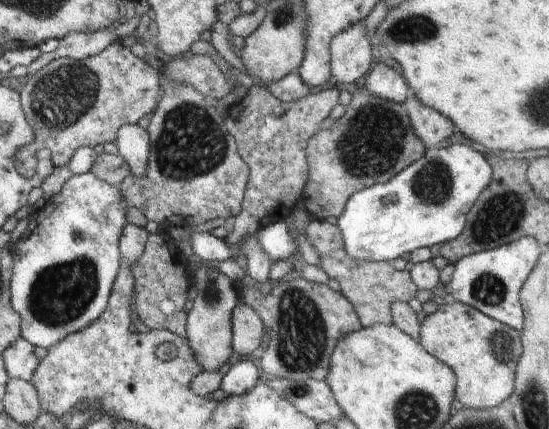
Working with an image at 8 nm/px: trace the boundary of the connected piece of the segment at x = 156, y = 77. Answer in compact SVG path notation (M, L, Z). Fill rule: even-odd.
M114 41L95 55L74 60L68 57L53 59L40 71L28 77L20 96L23 111L35 131L36 149L47 148L55 167L68 164L73 152L80 147L96 148L98 144L114 142L117 130L125 124L135 125L143 116L148 117L158 106L162 95L162 75L155 72L149 60L143 60L132 51Z

